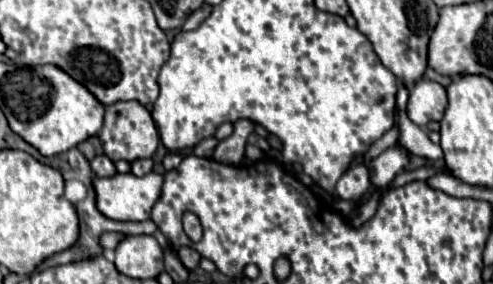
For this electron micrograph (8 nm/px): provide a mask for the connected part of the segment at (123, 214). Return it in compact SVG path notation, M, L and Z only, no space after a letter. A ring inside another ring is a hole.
M157 172L135 176L135 174L115 174L111 178L93 178L97 192L97 208L111 220L149 220L155 202L161 196L163 176Z

